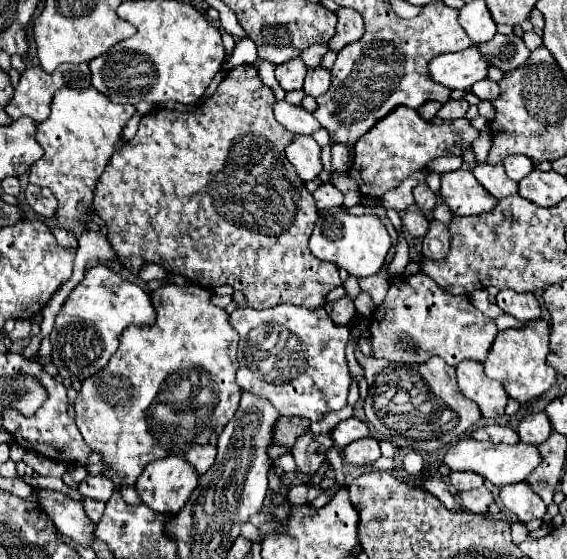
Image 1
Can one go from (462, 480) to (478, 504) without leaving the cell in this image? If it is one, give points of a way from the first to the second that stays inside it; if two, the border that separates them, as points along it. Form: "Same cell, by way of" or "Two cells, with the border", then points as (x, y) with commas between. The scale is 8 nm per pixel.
Two cells, with the border (455, 492), (461, 490), (472, 490), (473, 488), (480, 488), (481, 486), (484, 486)

